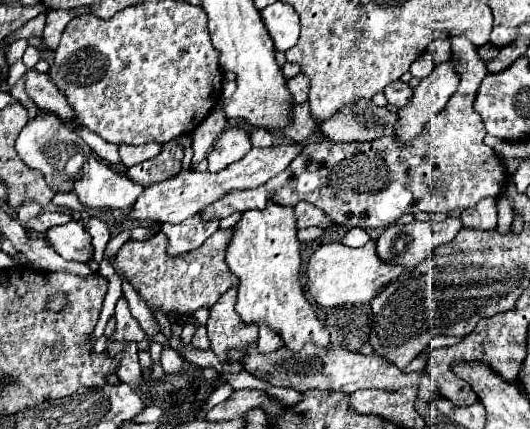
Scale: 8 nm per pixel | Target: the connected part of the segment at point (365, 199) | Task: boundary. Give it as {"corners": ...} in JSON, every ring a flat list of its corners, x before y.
{"corners":[[452,38,452,52,458,58,458,74,460,74,460,86,456,94,450,96,444,110,432,118,422,132,410,140,400,142,394,136,382,136,372,142,334,142,330,138,324,138,322,142,308,144,294,162,280,172,276,178,272,178,268,184,254,188,254,190,234,190,232,194,226,194,224,198,216,200,212,206,202,210,202,218,226,218,232,212,246,212,246,210,264,210,266,204,272,200,280,206,294,206,302,200,314,204,320,208,328,218,332,218,336,224,344,228,386,228,394,224,404,214,418,214,418,212,452,212,452,210,466,210,474,208,484,198,498,198,504,192,504,186,508,184,508,172,502,164,502,158,484,144,484,124,480,122,480,116,474,112,474,100,476,90,484,76,488,74,486,62,480,60,476,48,466,38]]}

